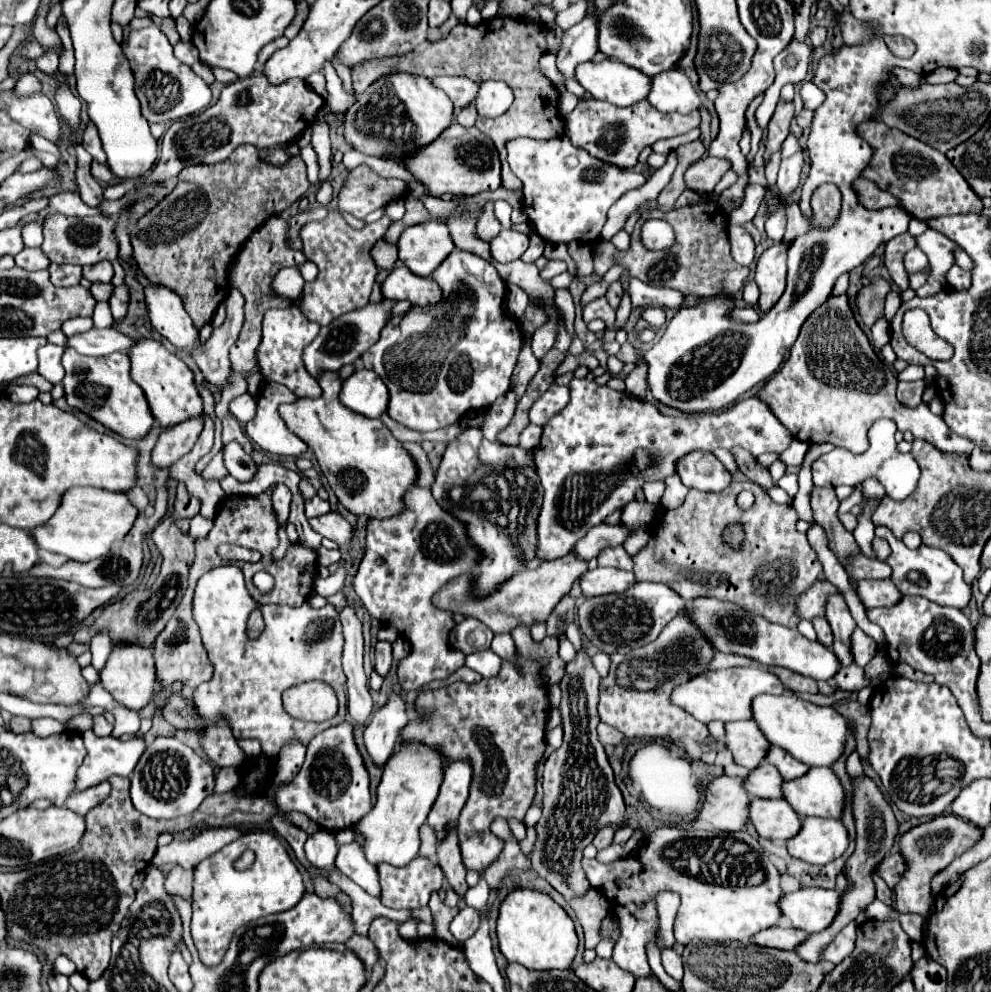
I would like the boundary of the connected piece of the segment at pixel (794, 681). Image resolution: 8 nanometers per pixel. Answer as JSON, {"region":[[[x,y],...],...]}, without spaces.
{"region":[[[766,667],[766,671],[774,673],[784,683],[786,689],[802,691],[802,693],[818,693],[816,681],[808,679],[808,677],[802,677],[796,671],[790,671],[790,669],[784,669],[784,667]]]}

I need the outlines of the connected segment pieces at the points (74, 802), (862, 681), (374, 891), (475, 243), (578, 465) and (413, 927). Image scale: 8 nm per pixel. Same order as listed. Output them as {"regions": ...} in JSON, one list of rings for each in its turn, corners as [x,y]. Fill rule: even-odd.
{"regions":[[[[100,783],[96,787],[90,787],[86,791],[80,791],[80,793],[74,793],[72,797],[66,799],[66,807],[80,813],[80,815],[86,815],[94,805],[98,805],[100,801],[104,801],[108,795],[110,795],[110,783]]],[[[848,665],[848,667],[842,667],[836,675],[834,675],[834,681],[838,683],[838,689],[844,689],[844,691],[860,691],[862,687],[872,687],[872,683],[864,677],[864,669],[858,667],[858,665]]],[[[348,843],[338,847],[338,857],[334,863],[346,877],[350,877],[356,885],[360,885],[366,893],[380,897],[380,885],[378,885],[378,871],[376,865],[368,863],[364,859],[364,851],[358,843]]],[[[500,187],[500,189],[490,191],[490,193],[456,197],[456,201],[460,203],[456,207],[456,211],[440,221],[444,221],[448,225],[452,241],[458,249],[470,251],[486,261],[492,261],[492,257],[488,255],[488,243],[476,235],[476,223],[478,223],[480,209],[484,207],[484,203],[498,201],[498,199],[504,199],[506,203],[510,203],[510,207],[520,207],[522,205],[522,191],[508,191],[508,189]]],[[[572,379],[570,383],[570,403],[560,415],[554,415],[548,425],[544,425],[542,441],[534,451],[536,471],[544,487],[544,505],[538,517],[538,557],[560,559],[570,553],[572,543],[584,535],[594,525],[600,525],[606,515],[634,501],[634,493],[642,489],[646,481],[666,479],[676,473],[676,459],[692,451],[714,451],[718,447],[732,449],[742,447],[754,457],[762,453],[782,453],[792,443],[794,435],[774,417],[768,403],[752,395],[732,405],[730,409],[718,413],[696,413],[684,417],[662,415],[654,405],[640,403],[628,393],[614,391],[610,387],[600,387],[588,379]]],[[[412,919],[400,926],[400,935],[407,940],[417,940],[417,926],[420,923],[419,919]]]]}

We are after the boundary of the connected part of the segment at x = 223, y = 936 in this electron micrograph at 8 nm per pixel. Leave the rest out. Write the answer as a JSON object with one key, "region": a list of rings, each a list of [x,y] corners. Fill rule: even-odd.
{"region":[[[246,833],[234,843],[226,845],[216,855],[204,859],[194,869],[194,915],[192,915],[192,939],[204,965],[216,965],[224,957],[232,931],[236,927],[272,913],[292,909],[304,895],[302,875],[292,863],[284,845],[270,833]],[[244,849],[256,853],[256,861],[246,871],[236,871],[234,861]]]}

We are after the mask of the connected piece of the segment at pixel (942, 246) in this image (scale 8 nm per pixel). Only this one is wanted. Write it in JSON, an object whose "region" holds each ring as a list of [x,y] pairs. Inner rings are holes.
{"region":[[[926,229],[920,237],[916,237],[918,247],[926,253],[930,259],[930,277],[924,287],[920,287],[916,293],[920,297],[924,295],[934,295],[946,287],[946,273],[954,265],[954,251],[958,249],[958,243],[948,239],[946,235]]]}

